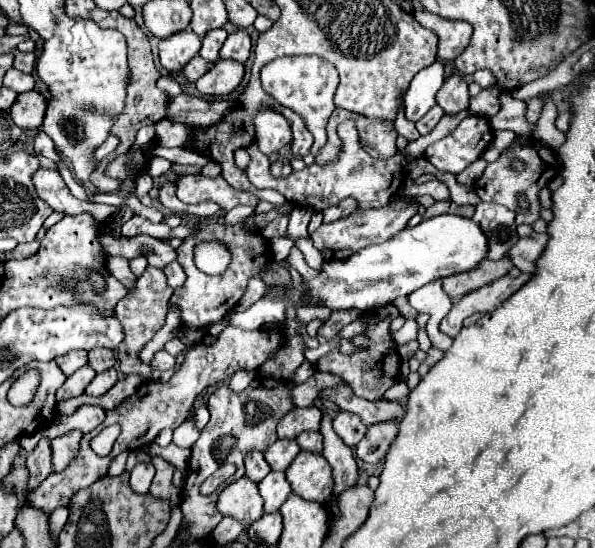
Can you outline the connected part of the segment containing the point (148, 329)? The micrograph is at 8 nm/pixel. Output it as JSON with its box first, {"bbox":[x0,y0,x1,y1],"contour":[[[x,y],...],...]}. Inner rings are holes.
{"bbox":[115,266,173,382],"contour":[[[147,266],[143,276],[139,276],[137,282],[135,282],[135,290],[127,292],[127,296],[121,300],[123,308],[115,308],[115,316],[123,324],[123,330],[125,330],[125,340],[117,348],[117,358],[119,360],[119,369],[126,376],[139,374],[144,382],[152,380],[152,368],[140,361],[139,353],[141,348],[153,338],[153,334],[165,324],[171,294],[173,294],[173,290],[167,284],[167,278],[165,278],[163,270]]]}

